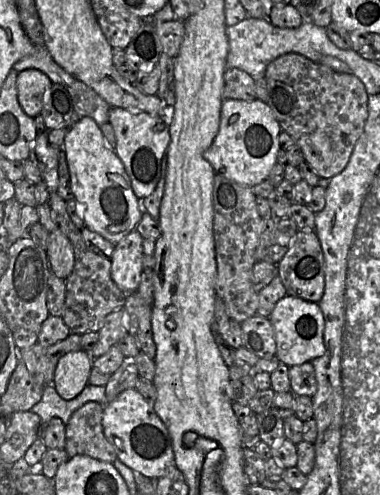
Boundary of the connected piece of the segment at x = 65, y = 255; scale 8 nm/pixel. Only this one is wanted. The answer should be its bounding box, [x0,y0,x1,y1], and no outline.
[46,228,74,280]

